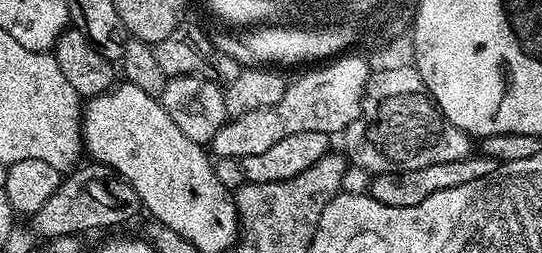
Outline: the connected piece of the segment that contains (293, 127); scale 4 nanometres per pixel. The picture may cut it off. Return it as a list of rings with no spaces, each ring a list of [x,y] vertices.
[[[348,52],[315,68],[305,69],[304,71],[308,71],[301,78],[296,78],[293,82],[291,79],[285,85],[282,100],[278,100],[278,104],[246,112],[246,116],[229,118],[222,128],[218,128],[218,132],[214,132],[210,143],[211,157],[243,160],[246,156],[258,156],[267,152],[273,144],[279,144],[286,140],[286,136],[294,136],[297,132],[343,135],[345,128],[360,115],[370,81],[367,60],[356,54],[359,53]]]

